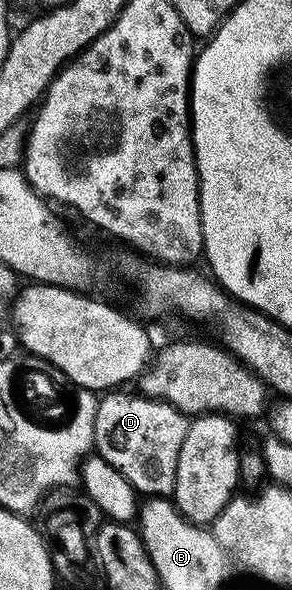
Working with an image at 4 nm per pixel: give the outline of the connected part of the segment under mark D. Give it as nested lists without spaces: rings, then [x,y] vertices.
[[[109,391],[97,402],[94,423],[93,449],[138,494],[150,497],[169,497],[175,487],[175,467],[179,467],[179,450],[187,435],[190,418],[171,403],[156,401],[140,392]]]

